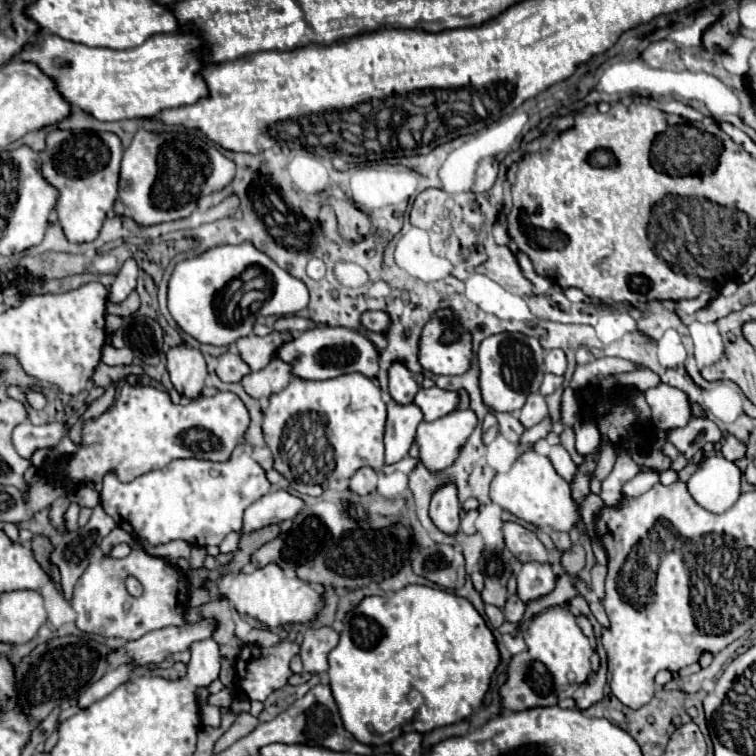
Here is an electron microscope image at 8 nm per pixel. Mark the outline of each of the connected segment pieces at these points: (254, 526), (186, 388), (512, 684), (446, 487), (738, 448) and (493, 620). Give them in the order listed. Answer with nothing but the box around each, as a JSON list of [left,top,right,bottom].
[[243,491,303,533],[167,345,207,399],[501,605,593,711],[429,481,459,535],[721,435,745,461],[485,605,505,629]]

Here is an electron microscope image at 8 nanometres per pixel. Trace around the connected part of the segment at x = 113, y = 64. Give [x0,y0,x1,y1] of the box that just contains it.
[15,33,207,121]

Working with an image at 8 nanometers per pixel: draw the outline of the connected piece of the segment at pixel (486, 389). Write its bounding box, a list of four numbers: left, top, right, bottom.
[477,333,545,413]

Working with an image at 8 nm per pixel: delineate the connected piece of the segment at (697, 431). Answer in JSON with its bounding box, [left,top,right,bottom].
[669,417,723,459]

